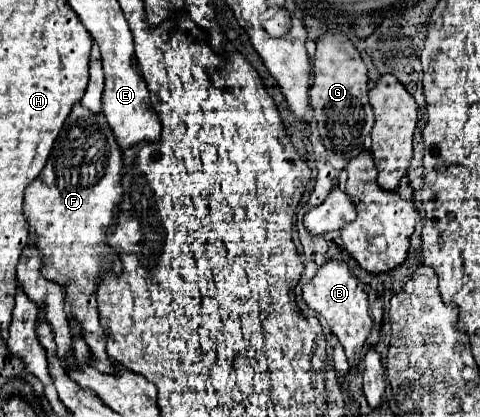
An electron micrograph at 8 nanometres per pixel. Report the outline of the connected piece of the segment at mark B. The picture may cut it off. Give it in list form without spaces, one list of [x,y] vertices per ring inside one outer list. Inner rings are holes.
[[[326,261],[318,269],[318,273],[314,275],[314,279],[302,287],[302,299],[304,299],[304,303],[312,311],[316,311],[320,317],[326,319],[330,331],[338,337],[340,345],[344,347],[346,357],[348,357],[348,363],[352,367],[358,365],[360,363],[360,357],[362,357],[364,343],[370,337],[370,331],[372,331],[374,321],[372,321],[370,311],[368,311],[368,299],[366,299],[364,287],[350,273],[348,265],[346,263],[340,263],[340,261]]]

